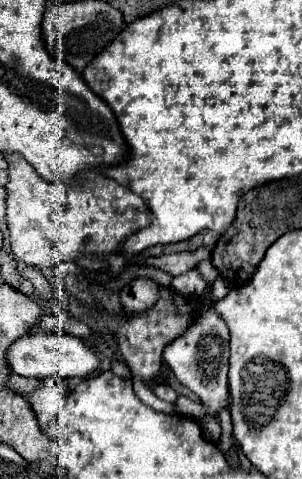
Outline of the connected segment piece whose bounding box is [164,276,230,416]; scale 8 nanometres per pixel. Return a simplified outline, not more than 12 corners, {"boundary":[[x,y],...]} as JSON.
{"boundary":[[218,276],[210,306],[164,348],[178,382],[206,414],[228,404],[228,326],[216,312]]}

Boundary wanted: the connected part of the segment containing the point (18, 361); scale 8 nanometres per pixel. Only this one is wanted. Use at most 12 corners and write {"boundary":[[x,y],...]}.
{"boundary":[[26,334],[6,354],[14,374],[86,376],[100,368],[80,338]]}

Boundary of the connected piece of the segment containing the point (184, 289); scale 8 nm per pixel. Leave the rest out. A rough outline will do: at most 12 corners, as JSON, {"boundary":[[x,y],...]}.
{"boundary":[[198,268],[174,276],[170,288],[184,296],[200,296],[208,282]]}

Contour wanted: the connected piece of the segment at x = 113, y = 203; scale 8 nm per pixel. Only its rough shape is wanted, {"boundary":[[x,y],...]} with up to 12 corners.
{"boundary":[[16,154],[12,256],[56,266],[114,254],[148,226],[142,198],[98,172],[50,182]]}

